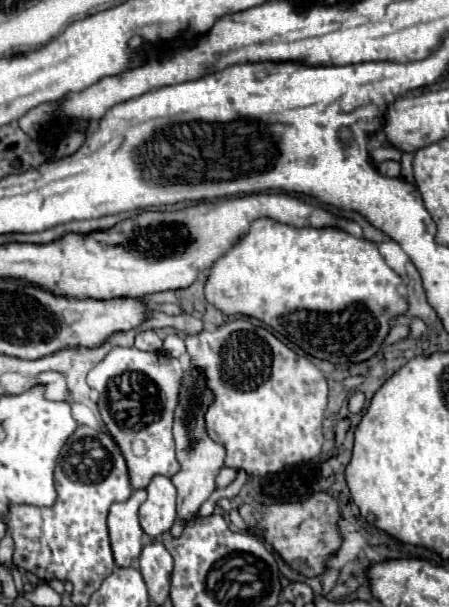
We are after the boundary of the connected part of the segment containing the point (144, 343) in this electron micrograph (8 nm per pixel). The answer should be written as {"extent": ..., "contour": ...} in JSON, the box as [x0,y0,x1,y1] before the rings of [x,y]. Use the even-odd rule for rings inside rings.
{"extent":[134,331,162,351],"contour":[[[140,331],[136,335],[134,347],[142,349],[142,351],[160,351],[162,349],[162,339],[154,331]]]}

